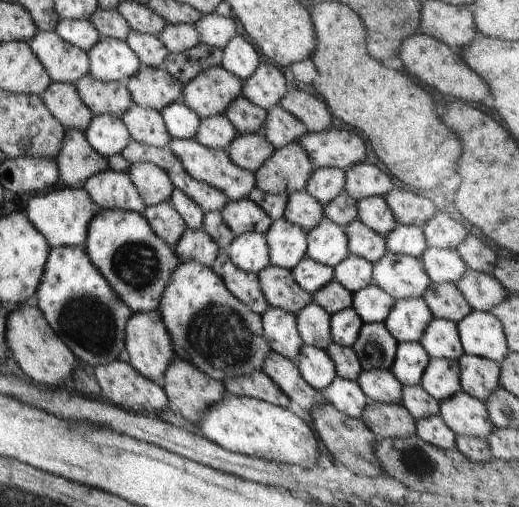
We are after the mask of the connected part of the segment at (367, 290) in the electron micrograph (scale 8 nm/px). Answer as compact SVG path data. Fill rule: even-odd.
M373 283L352 293L352 308L363 323L384 323L395 301L386 291Z

